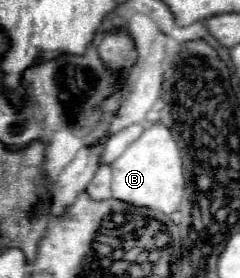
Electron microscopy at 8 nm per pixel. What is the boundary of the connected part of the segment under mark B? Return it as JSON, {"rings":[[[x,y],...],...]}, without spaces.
{"rings":[[[154,123],[112,163],[112,197],[170,215],[172,211],[180,209],[182,195],[184,195],[182,153],[176,141],[172,139],[168,127],[164,127],[162,123]]]}

